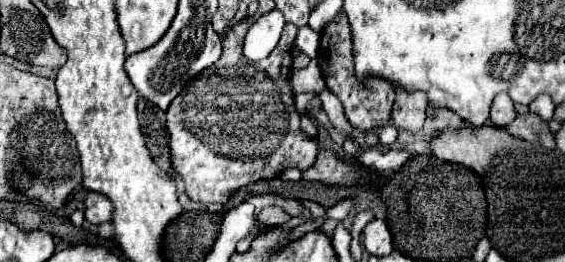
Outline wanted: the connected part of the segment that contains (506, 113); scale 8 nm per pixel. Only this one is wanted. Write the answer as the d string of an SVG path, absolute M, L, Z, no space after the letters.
M498 93L498 95L494 97L494 103L492 103L490 109L490 121L494 121L492 125L504 127L506 123L500 123L500 121L512 119L514 113L516 113L516 109L514 109L514 103L512 99L508 97L508 93Z

